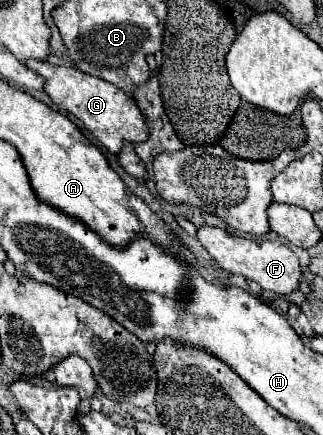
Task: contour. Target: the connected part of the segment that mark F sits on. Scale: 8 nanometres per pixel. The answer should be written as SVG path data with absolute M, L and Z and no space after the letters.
M203 226L201 230L197 230L197 240L217 260L219 268L223 268L229 274L241 274L247 280L255 280L263 290L269 290L275 294L291 294L299 290L301 276L303 276L301 264L295 258L295 254L281 242L273 242L273 240L255 242L255 240L239 238L229 234L227 230L211 228L211 226Z

